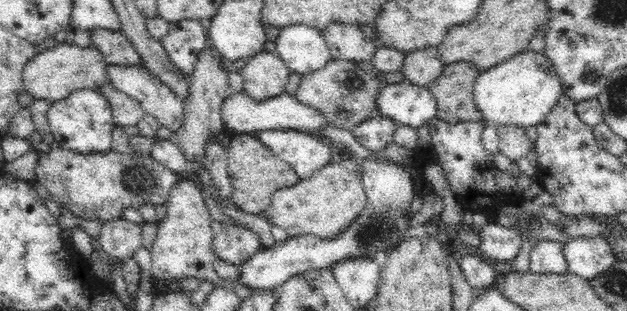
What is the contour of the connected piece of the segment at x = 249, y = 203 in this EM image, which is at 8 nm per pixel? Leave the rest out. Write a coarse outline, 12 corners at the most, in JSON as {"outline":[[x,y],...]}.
{"outline":[[256,135],[226,143],[233,204],[264,214],[300,180]]}

